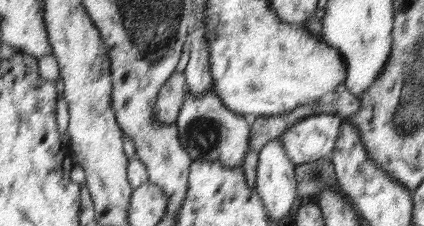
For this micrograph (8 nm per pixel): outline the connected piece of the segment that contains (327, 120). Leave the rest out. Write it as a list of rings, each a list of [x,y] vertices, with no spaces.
[[[322,114],[303,119],[279,136],[283,139],[286,156],[295,165],[328,156],[344,123],[345,120],[338,114]]]

